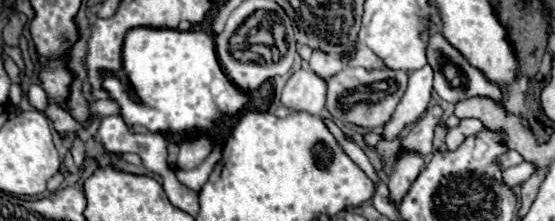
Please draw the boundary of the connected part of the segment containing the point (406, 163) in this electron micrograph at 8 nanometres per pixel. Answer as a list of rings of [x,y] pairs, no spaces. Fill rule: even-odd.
[[[400,153],[400,157],[394,163],[394,169],[390,173],[388,189],[390,197],[396,201],[396,205],[406,197],[410,185],[416,181],[424,167],[424,159],[416,153]]]

